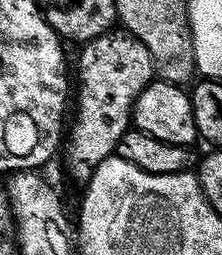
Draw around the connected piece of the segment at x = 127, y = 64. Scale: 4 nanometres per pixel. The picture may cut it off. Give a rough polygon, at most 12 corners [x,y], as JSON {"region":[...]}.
{"region":[[120,29],[79,50],[76,120],[62,156],[87,185],[153,82],[146,45]]}

